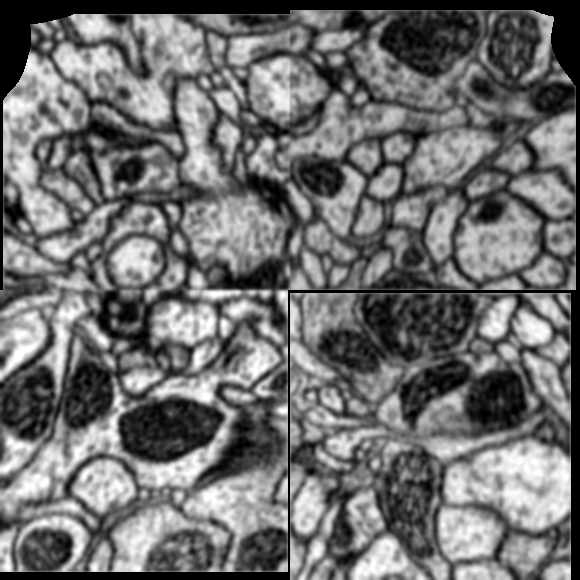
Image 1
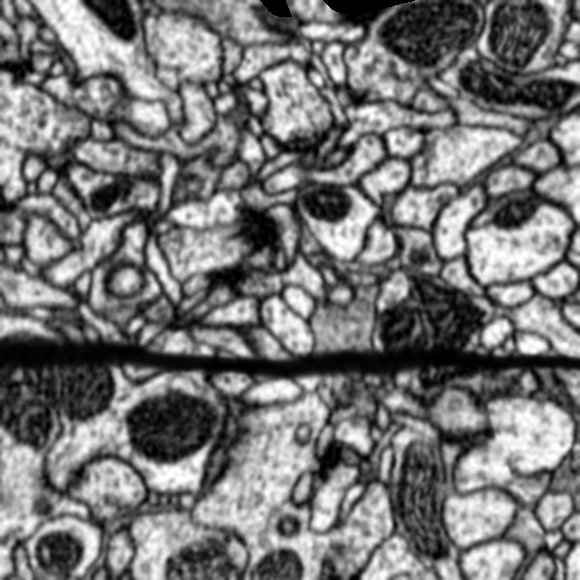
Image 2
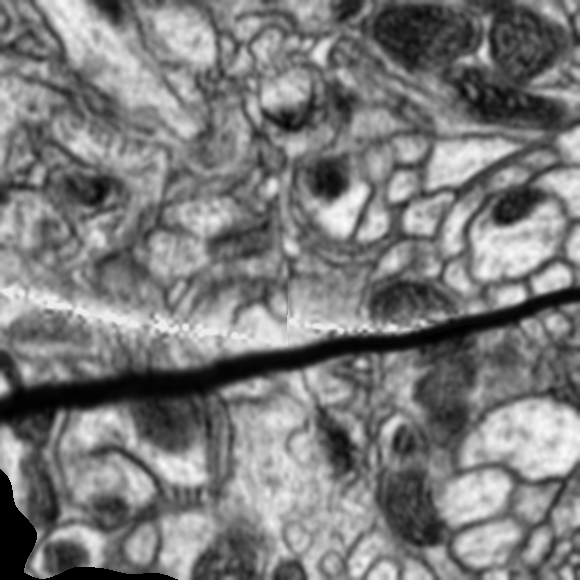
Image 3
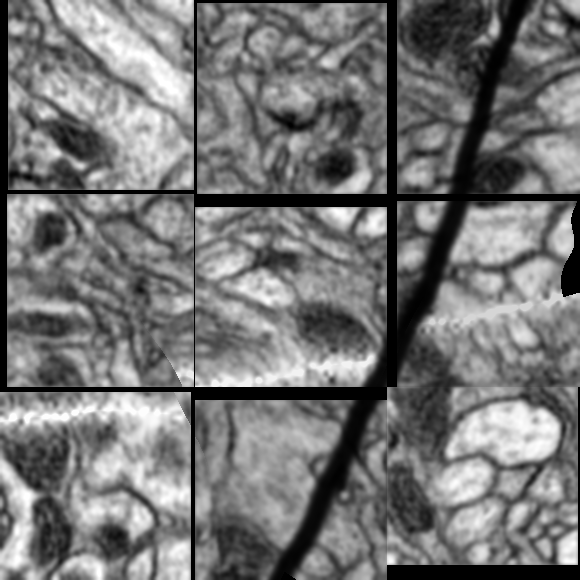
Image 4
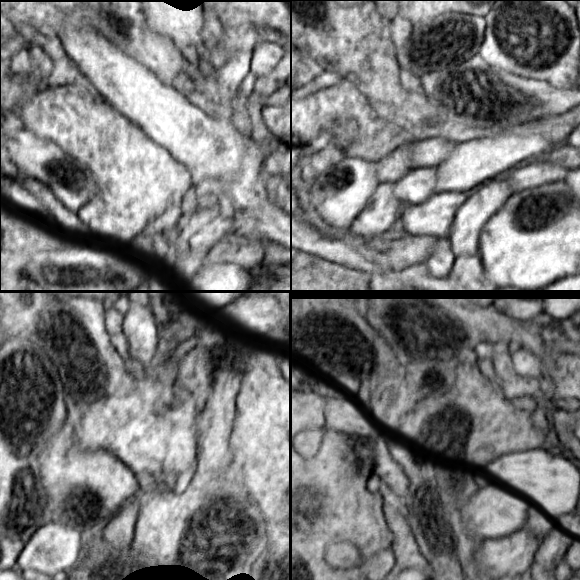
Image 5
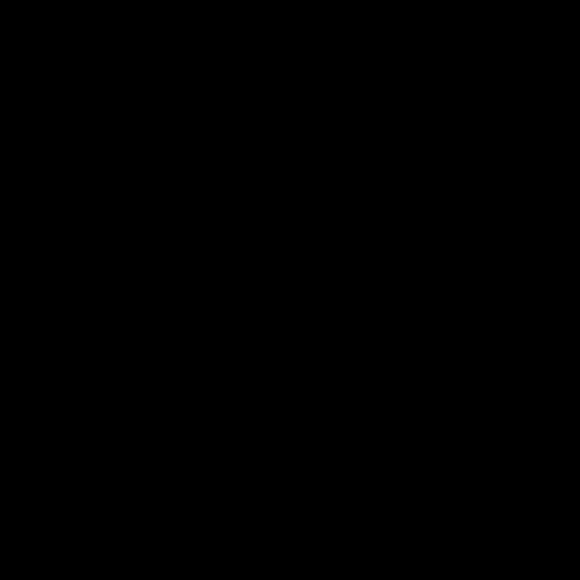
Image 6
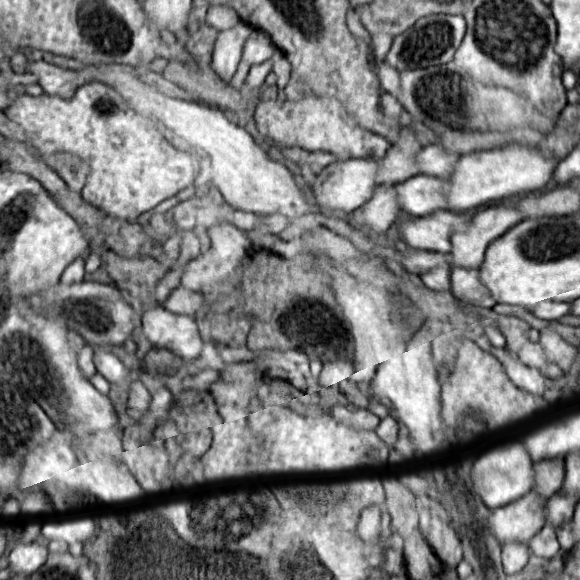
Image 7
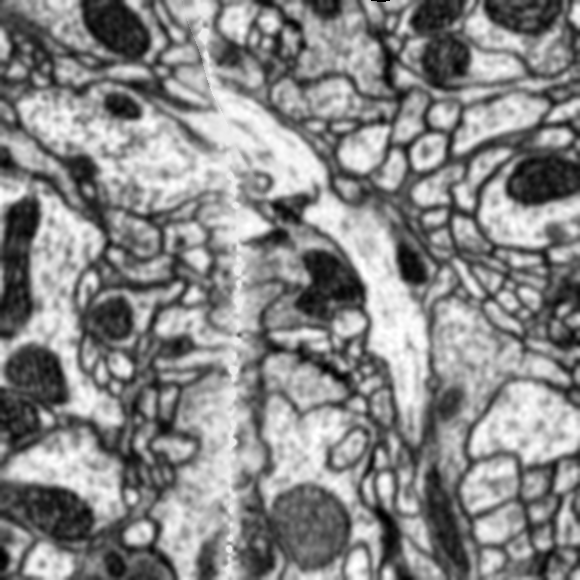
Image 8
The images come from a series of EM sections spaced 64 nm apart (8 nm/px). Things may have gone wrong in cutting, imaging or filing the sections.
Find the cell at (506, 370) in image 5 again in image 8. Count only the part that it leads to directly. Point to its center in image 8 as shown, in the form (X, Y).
(492, 281)

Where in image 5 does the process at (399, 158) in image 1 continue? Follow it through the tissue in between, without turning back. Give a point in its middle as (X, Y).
(431, 152)

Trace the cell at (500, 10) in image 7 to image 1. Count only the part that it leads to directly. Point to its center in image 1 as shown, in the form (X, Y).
(517, 49)

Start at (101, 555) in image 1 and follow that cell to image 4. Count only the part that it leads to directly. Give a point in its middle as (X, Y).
(139, 571)

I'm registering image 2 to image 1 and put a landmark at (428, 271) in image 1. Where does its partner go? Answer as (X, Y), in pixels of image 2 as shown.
(433, 271)

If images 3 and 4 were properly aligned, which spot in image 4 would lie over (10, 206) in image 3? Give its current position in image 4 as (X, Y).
(14, 200)

